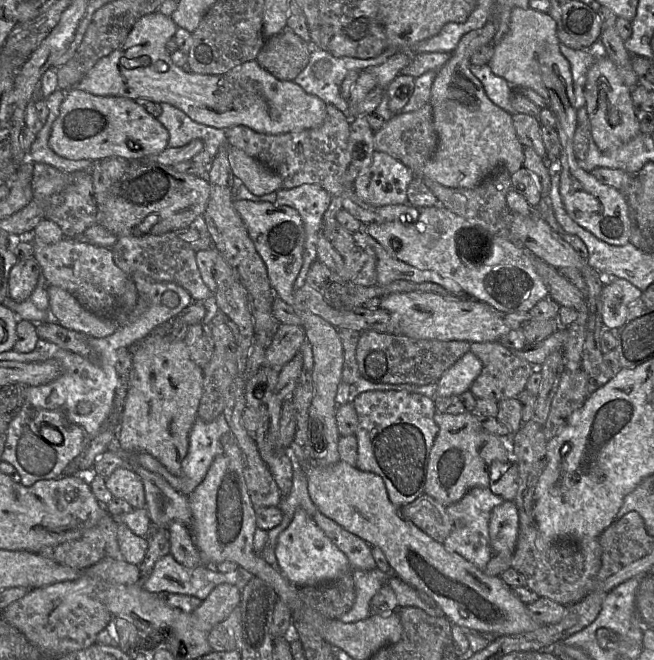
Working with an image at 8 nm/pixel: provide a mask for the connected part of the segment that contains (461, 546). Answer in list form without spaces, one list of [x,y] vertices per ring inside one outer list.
[[[475,487],[468,491],[461,500],[447,506],[453,528],[442,545],[447,550],[461,555],[479,569],[484,570],[493,555],[489,538],[491,512],[503,501],[502,497],[495,495],[490,488]]]

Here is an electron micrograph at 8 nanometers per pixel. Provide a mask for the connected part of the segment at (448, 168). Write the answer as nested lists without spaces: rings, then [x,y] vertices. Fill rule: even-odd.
[[[490,19],[483,27],[466,33],[449,61],[437,70],[429,103],[438,145],[420,173],[422,179],[431,179],[445,187],[471,189],[500,166],[511,174],[523,168],[524,146],[517,138],[512,114],[488,98],[483,85],[470,70],[472,54],[479,47],[491,44],[496,32],[496,20]]]

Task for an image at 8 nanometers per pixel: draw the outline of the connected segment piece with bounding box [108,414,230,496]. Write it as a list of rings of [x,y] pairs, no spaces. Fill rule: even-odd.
[[[219,415],[217,418],[210,422],[203,421],[197,418],[189,433],[189,447],[185,458],[182,461],[181,472],[179,475],[174,475],[155,457],[146,452],[140,452],[135,455],[125,452],[119,445],[117,439],[114,440],[108,447],[109,450],[116,453],[120,458],[125,461],[125,465],[134,464],[134,458],[138,465],[162,476],[176,491],[189,496],[193,490],[204,480],[208,469],[210,468],[214,459],[221,455],[223,447],[220,438],[223,434],[230,432],[229,425],[224,415]]]

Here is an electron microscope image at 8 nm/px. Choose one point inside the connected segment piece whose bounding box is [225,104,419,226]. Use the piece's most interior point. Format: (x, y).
(320, 156)

